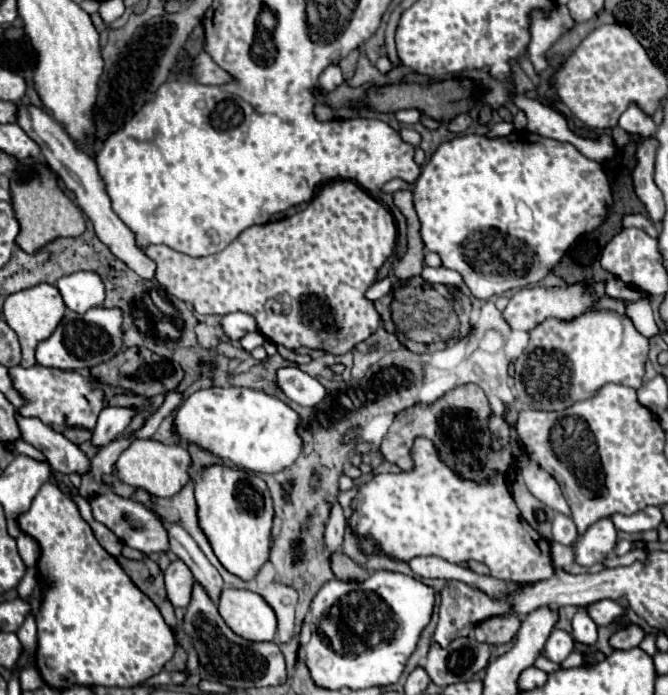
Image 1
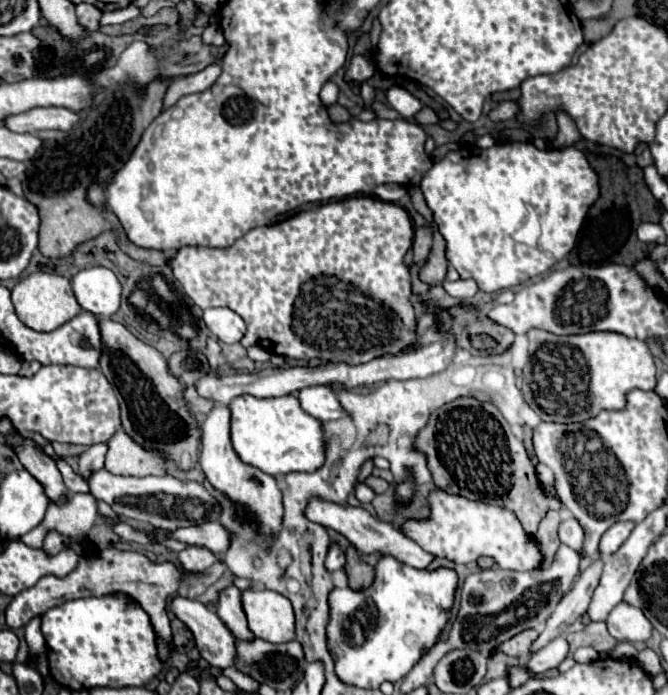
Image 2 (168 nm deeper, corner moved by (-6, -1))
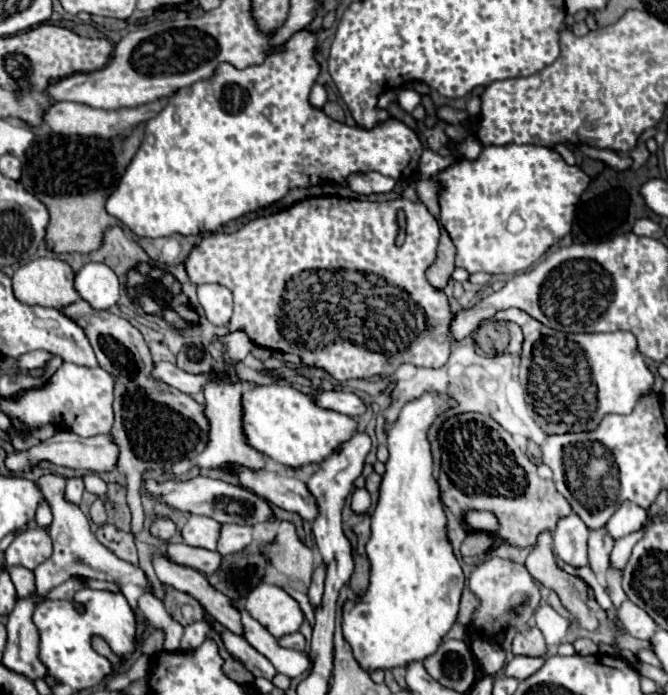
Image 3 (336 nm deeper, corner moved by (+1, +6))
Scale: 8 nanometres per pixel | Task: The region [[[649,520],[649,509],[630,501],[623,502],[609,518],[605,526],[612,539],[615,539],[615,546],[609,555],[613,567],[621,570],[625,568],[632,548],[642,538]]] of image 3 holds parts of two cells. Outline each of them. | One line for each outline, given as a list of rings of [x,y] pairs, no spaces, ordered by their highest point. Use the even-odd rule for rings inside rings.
[[[625,501],[609,518],[605,526],[612,539],[618,540],[642,529],[649,520],[649,509],[642,508],[634,502]]]
[[[647,524],[642,527],[642,529],[633,532],[633,534],[628,534],[628,536],[615,540],[615,546],[612,549],[611,555],[609,555],[609,562],[613,567],[621,570],[625,568],[630,558],[632,548],[634,548],[636,542],[642,538],[644,529],[646,528]]]

